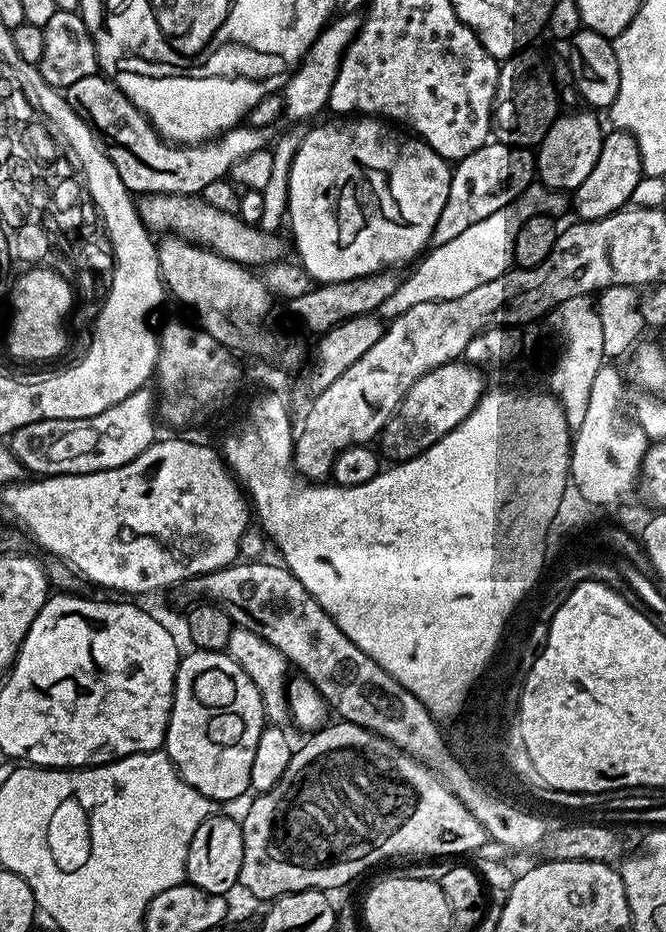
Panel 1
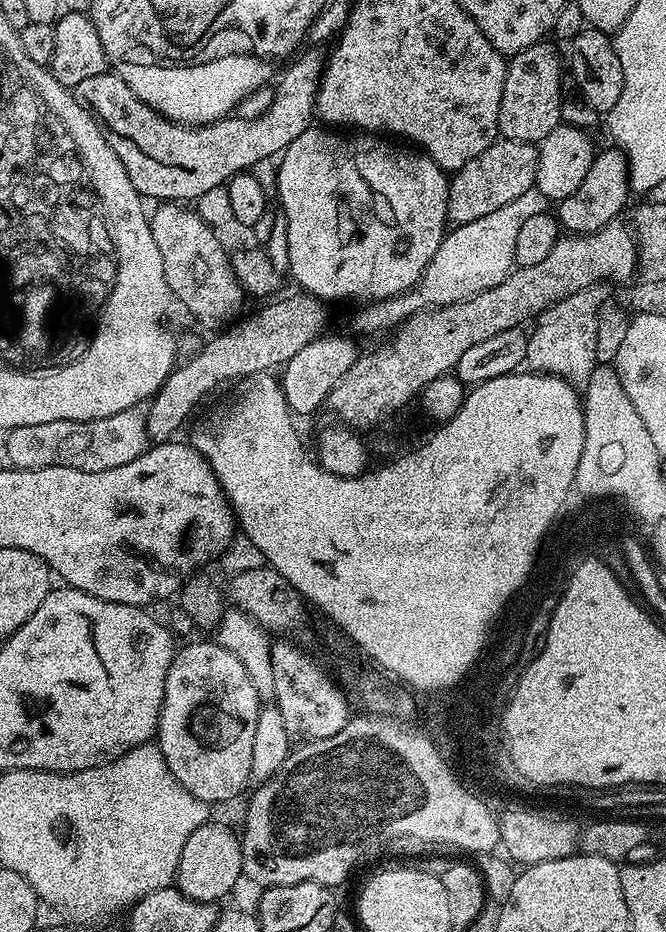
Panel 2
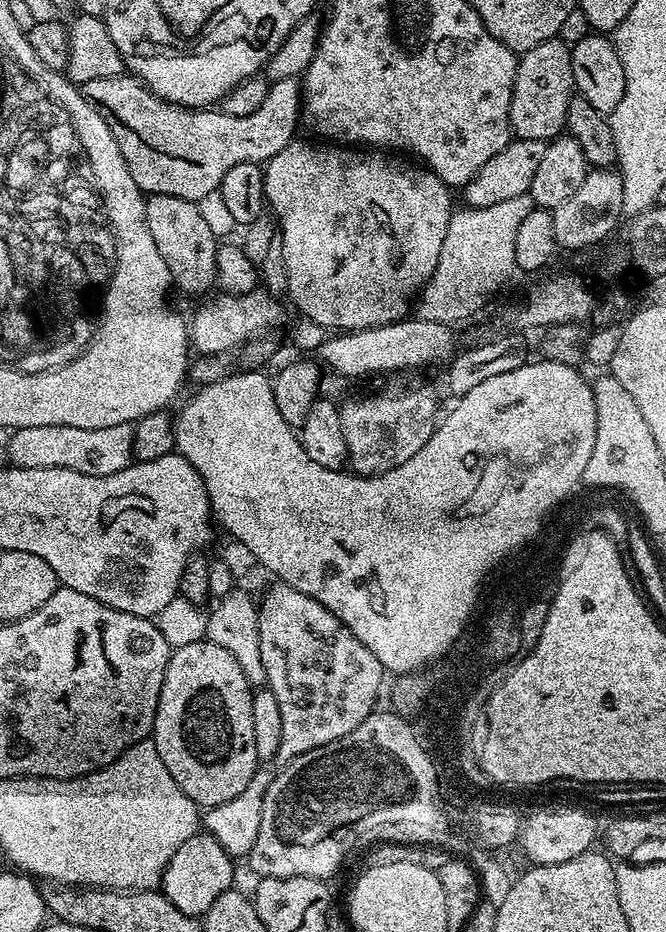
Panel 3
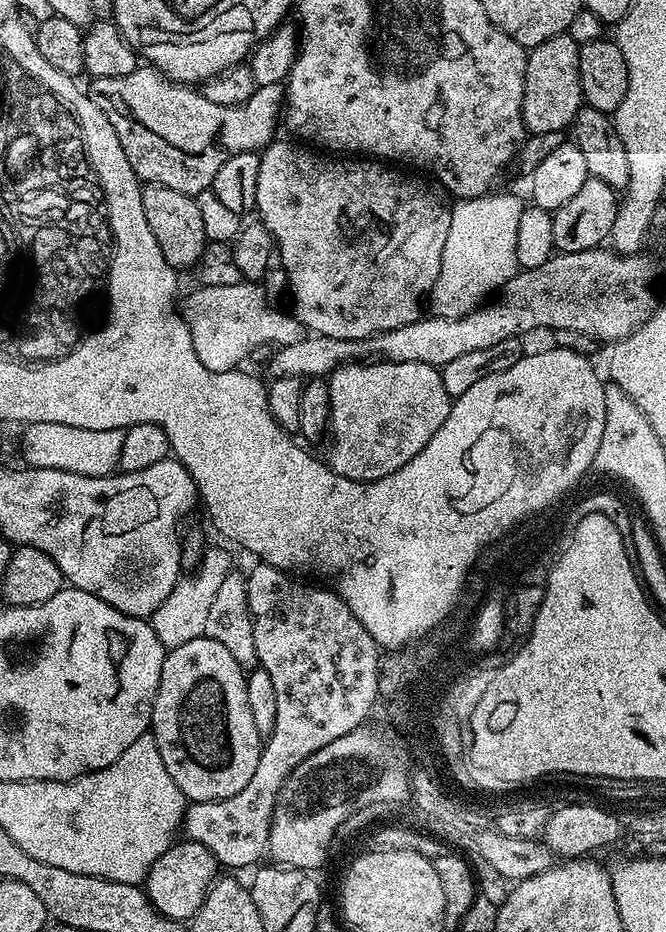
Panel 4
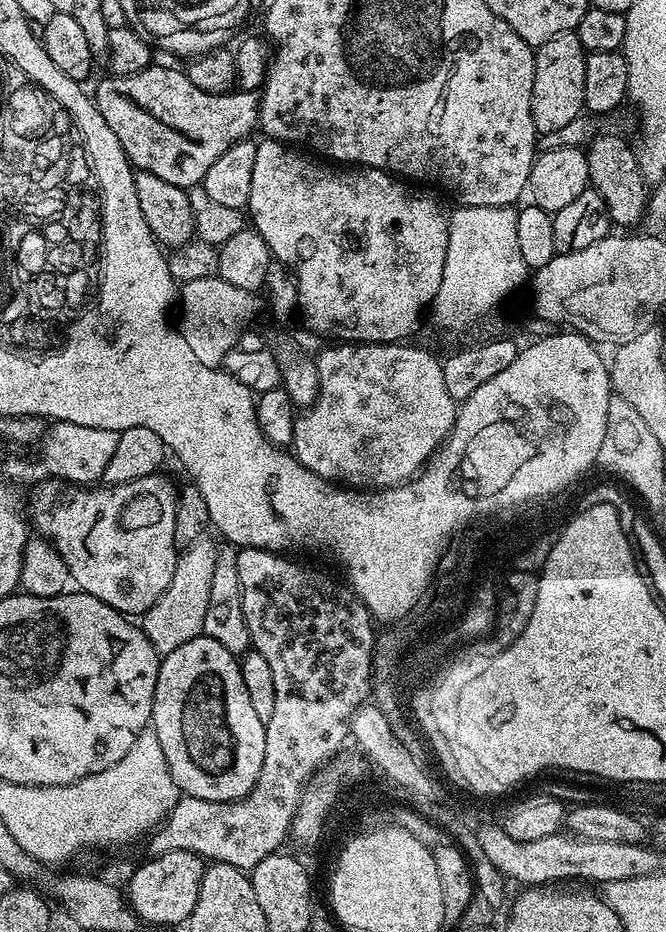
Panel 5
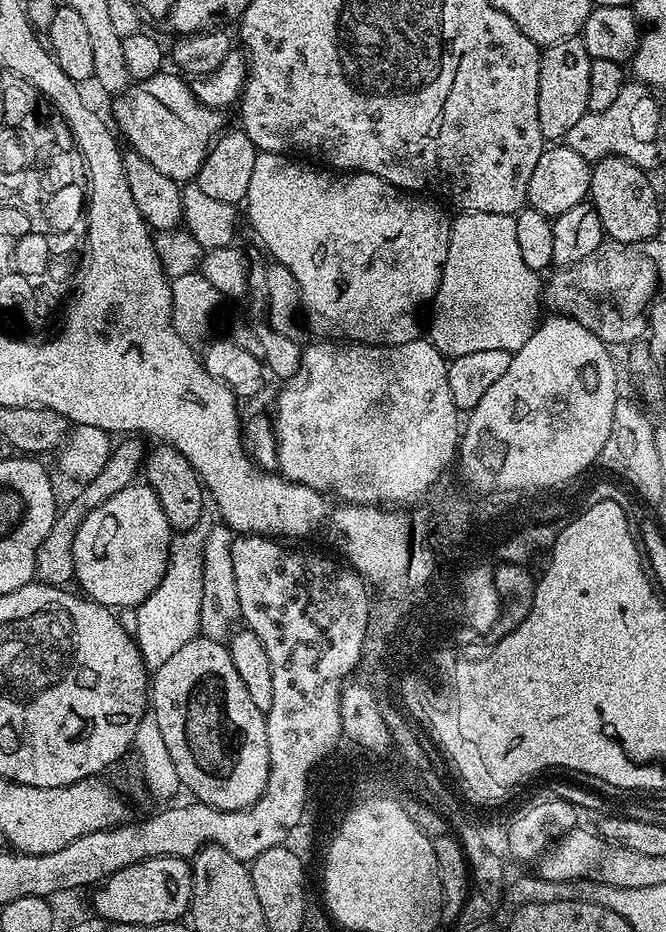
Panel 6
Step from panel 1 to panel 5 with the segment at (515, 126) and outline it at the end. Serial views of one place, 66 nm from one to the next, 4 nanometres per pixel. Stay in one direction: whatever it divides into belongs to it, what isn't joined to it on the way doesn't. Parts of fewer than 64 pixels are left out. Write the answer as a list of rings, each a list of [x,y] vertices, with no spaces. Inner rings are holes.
[[[575,32],[558,34],[550,42],[535,49],[534,62],[534,98],[532,113],[537,133],[543,134],[562,130],[562,126],[574,122],[585,111],[584,95],[586,94],[586,53],[582,42]]]

